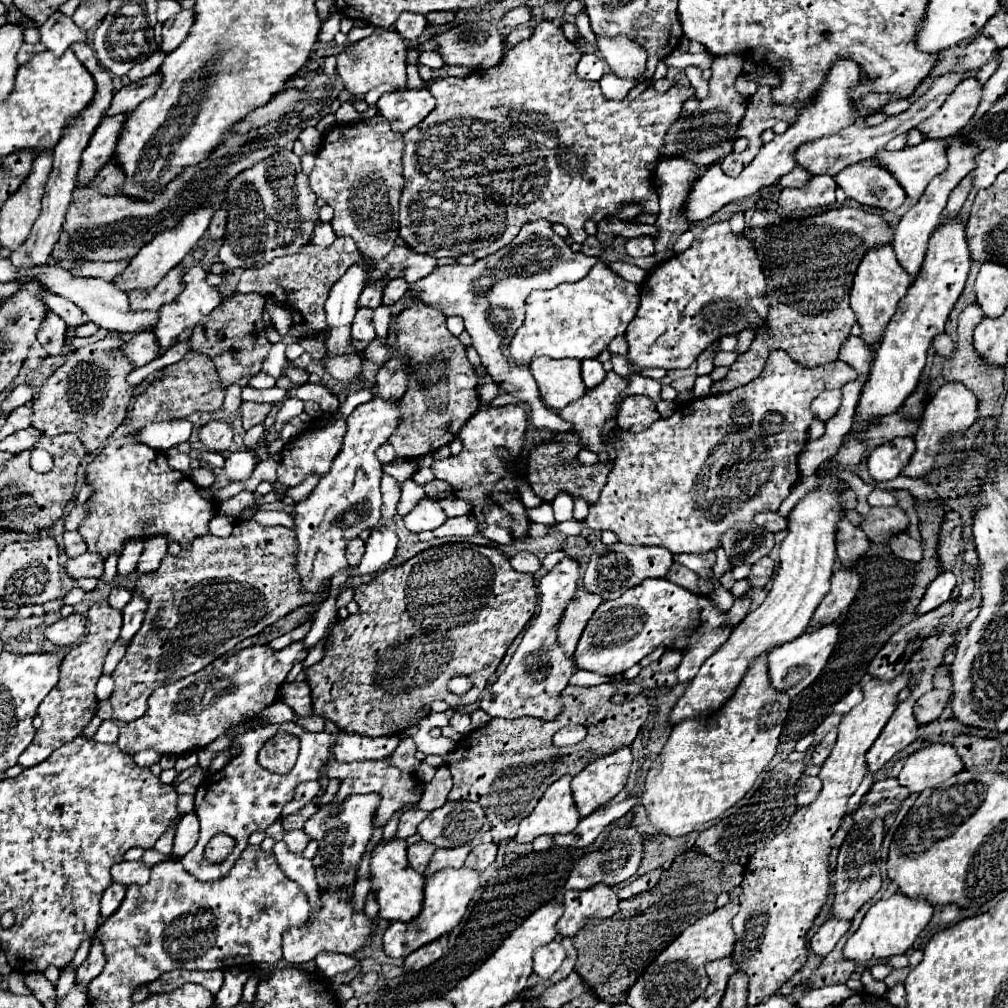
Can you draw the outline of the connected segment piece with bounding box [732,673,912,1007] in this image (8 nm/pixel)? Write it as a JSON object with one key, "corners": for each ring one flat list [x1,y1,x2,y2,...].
{"corners":[[900,673,890,683,868,679,862,685,862,703,842,717,836,745,820,767,818,777,824,783,820,795,816,801,794,813,790,825,776,835,770,845,758,849,744,869,740,913,732,919,732,929,736,933,734,951,738,951,738,971,746,971,750,983,748,1007,754,1007,774,995,806,961,806,933,830,891,830,839,838,831,842,815,848,811,848,797,858,789,868,773,864,753,872,747,884,723,892,717,898,693,910,683,910,679,910,673]]}

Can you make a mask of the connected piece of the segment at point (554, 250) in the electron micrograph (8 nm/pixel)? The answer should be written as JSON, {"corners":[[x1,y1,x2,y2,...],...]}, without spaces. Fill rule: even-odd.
{"corners":[[538,219,526,223,520,233,512,239,510,245,500,251,478,259,474,265,444,265,436,267,426,279,420,279,410,285,410,295,422,299,424,303,436,307,444,315,458,315,464,319,466,331,474,341,484,367,490,377,500,383,500,387,512,393,529,407,529,422,538,429,554,431,554,412,547,409,540,398,534,377,526,365,506,365,506,357,500,353,500,345,506,333,504,329,518,327,524,321,524,299,534,289,552,289,558,283,582,279,596,257,584,253,574,253,564,237,558,237,552,229,552,223]]}

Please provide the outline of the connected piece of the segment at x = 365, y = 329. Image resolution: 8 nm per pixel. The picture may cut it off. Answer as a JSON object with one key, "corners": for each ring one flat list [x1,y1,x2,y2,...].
{"corners":[[360,307,356,311,354,323,352,323,352,343,360,355,362,355,364,347,376,337,376,331,372,325,372,313,374,311,370,307]]}

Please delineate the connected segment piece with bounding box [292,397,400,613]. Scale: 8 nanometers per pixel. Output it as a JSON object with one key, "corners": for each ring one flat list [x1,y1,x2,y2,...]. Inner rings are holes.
{"corners":[[374,397,368,403,358,405,352,415,346,418,347,431,344,435,344,445,334,459,330,473,324,475,320,479,320,483,316,485,316,489,302,501,294,503,294,533,296,533,296,571,300,575,300,583,302,583,302,591,304,593,314,593,316,601,312,603,312,613,320,609,322,605,322,593,324,593,324,583,330,581,338,571,348,567,346,561,346,545,350,539,356,539,358,533,362,529,372,529,378,525,380,521,380,477,382,477,382,469,380,469,380,461,378,461,375,452,388,441,388,437,393,434,394,429,400,423,400,413,397,410,396,403,388,403,382,397]]}

